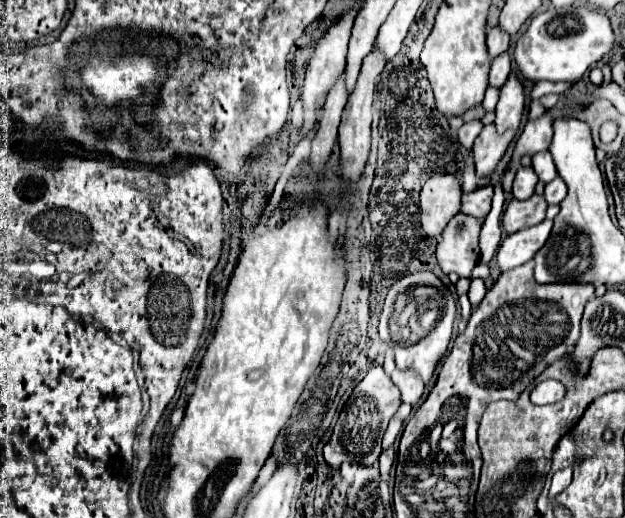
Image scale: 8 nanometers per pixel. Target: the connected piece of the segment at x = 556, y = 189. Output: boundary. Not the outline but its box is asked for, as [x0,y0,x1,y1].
[545,176,567,204]

